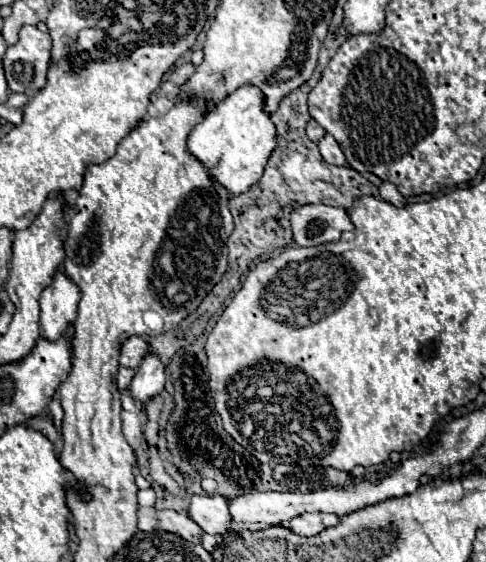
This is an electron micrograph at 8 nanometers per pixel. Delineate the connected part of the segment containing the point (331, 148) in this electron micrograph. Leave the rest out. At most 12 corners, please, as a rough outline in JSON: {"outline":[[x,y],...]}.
{"outline":[[330,134],[320,140],[328,164],[350,168],[344,152]]}

